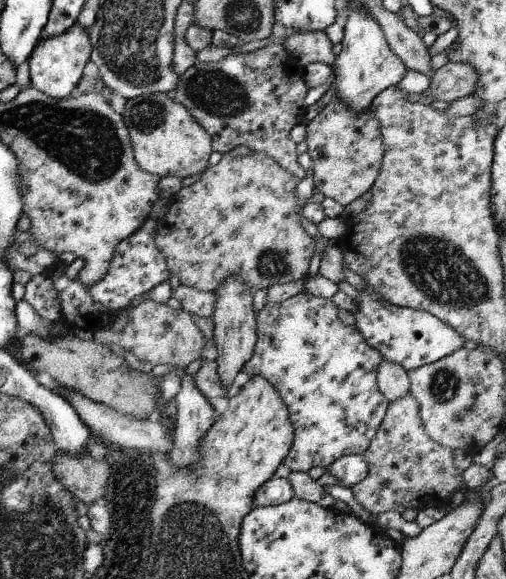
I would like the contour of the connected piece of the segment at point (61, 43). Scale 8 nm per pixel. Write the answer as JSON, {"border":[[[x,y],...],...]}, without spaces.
{"border":[[[76,23],[64,34],[48,40],[39,40],[30,57],[29,72],[31,86],[55,99],[68,98],[84,74],[84,66],[91,60],[93,46],[88,30]]]}

